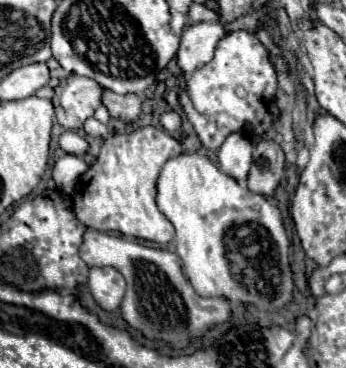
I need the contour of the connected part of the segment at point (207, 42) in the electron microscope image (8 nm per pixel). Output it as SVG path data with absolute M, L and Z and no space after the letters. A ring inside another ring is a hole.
M222 20L190 24L182 34L178 50L178 66L184 70L184 74L192 74L196 68L208 64L214 56L218 40L224 38L224 34L226 28Z

